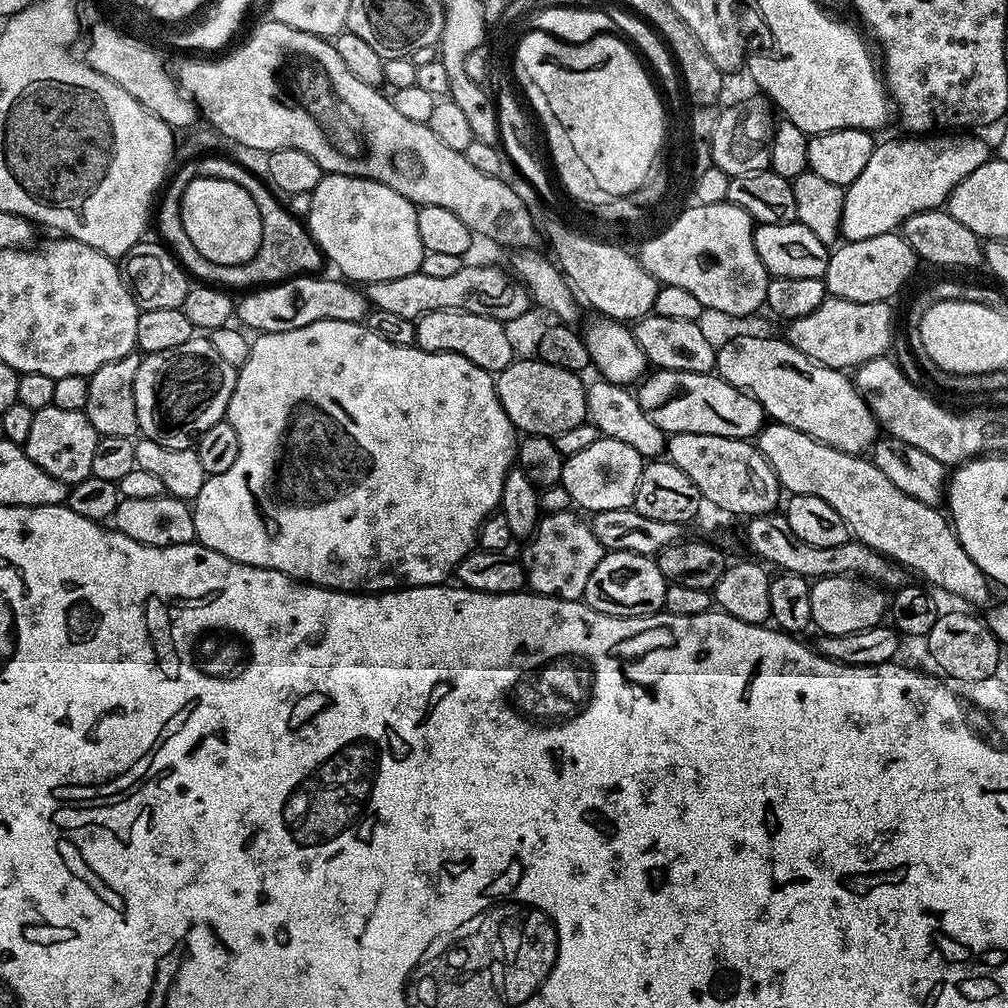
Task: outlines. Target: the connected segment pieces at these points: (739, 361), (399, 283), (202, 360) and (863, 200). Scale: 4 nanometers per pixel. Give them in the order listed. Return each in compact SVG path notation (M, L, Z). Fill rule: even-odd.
M736 336L722 343L716 349L715 375L721 376L730 386L750 394L764 407L765 417L769 421L794 426L802 434L810 434L826 446L834 446L851 456L867 453L878 439L878 425L874 414L860 397L855 383L848 380L839 368L831 368L811 360L802 350L798 350L787 339L776 336Z
M476 264L473 268L462 266L458 274L449 274L446 278L434 278L418 271L406 274L406 278L390 278L386 282L369 284L366 295L372 308L387 310L414 321L434 310L466 310L470 314L511 322L526 315L530 307L530 297L524 285L514 278L511 271L503 272L492 264Z
M200 334L175 350L147 353L134 378L134 406L140 432L158 442L158 446L193 447L202 433L227 417L237 371L214 350L211 339Z
M928 134L923 138L904 138L908 140L888 140L877 143L870 154L870 162L862 169L862 174L854 178L854 182L844 189L844 205L840 219L840 234L845 241L874 238L878 234L886 234L899 229L906 218L918 214L922 210L940 208L948 199L948 195L962 182L962 178L970 178L978 166L990 159L990 144L980 134Z

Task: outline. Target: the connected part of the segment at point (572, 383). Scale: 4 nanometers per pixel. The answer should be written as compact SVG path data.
M539 358L531 359L513 359L512 364L495 377L502 410L506 410L512 425L529 436L554 438L562 434L562 430L574 430L574 426L585 423L588 420L585 381L580 381L581 377L575 372L558 370L558 366L550 366Z

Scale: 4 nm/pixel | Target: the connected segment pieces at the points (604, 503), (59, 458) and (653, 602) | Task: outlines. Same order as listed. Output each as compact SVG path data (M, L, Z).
M602 438L587 450L578 450L578 454L565 459L560 484L569 492L571 503L585 513L622 510L636 503L638 478L642 478L645 463L645 457L640 456L638 450L626 446L626 442Z
M40 408L34 412L30 438L26 438L22 447L34 466L42 466L42 470L46 470L50 478L58 478L63 484L71 486L91 477L90 461L94 458L97 439L98 433L84 412Z
M605 551L602 562L598 562L594 574L590 574L590 582L586 582L583 603L611 616L653 616L663 609L668 586L653 557Z

